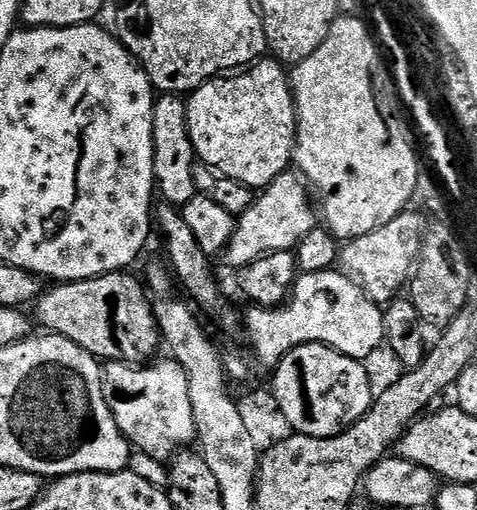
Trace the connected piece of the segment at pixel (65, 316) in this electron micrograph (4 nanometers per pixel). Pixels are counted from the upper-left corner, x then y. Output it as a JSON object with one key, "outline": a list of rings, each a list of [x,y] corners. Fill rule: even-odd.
{"outline":[[[129,272],[105,274],[78,282],[53,284],[35,303],[35,322],[42,331],[58,334],[98,360],[145,364],[159,346],[154,303]]]}

